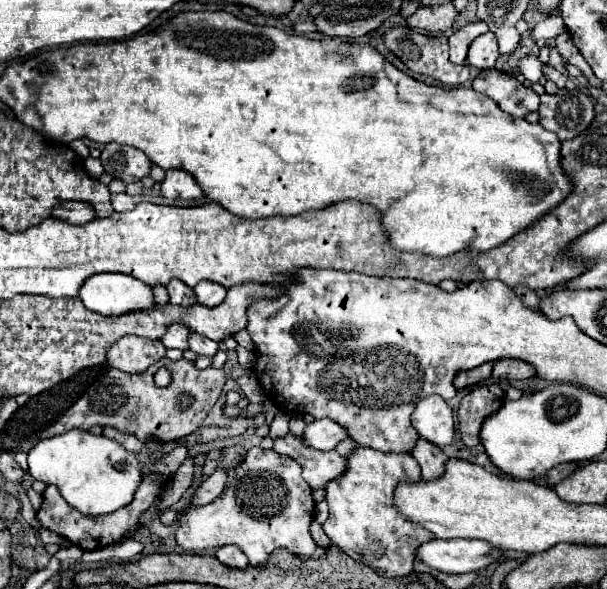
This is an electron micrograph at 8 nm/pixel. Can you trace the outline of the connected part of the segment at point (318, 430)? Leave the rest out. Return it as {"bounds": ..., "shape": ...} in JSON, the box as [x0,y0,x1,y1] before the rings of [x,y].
{"bounds":[302,418,348,452],"shape":[[[326,418],[308,424],[302,436],[304,436],[306,444],[310,444],[316,450],[324,450],[324,452],[334,450],[338,442],[348,438],[344,426],[338,426],[338,422],[326,420]]]}

